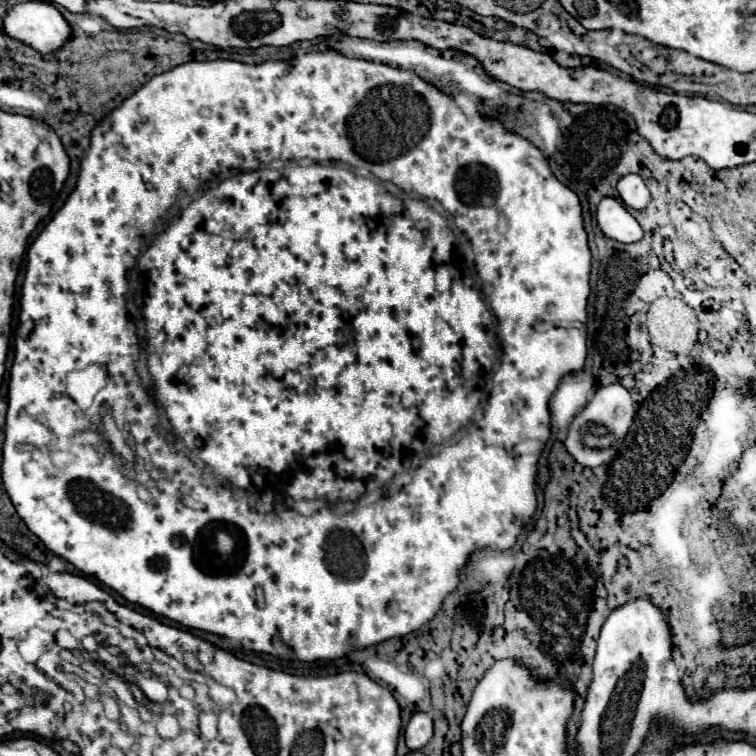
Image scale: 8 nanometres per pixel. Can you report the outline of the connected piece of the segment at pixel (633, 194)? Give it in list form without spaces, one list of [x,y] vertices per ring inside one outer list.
[[[629,174],[629,190],[627,190],[627,186],[625,186],[625,180],[619,180],[617,190],[619,190],[621,200],[623,200],[625,206],[629,206],[629,208],[643,210],[643,208],[647,208],[647,204],[651,202],[651,192],[649,192],[649,188],[647,188],[647,184],[645,184],[645,180],[643,180],[641,176]]]

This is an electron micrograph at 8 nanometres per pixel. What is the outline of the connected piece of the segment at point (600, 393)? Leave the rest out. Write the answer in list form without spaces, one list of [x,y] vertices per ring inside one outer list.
[[[621,384],[601,386],[597,390],[597,394],[593,396],[593,400],[573,420],[573,424],[569,428],[569,436],[565,440],[565,448],[583,466],[595,468],[595,466],[607,464],[623,448],[623,438],[629,432],[633,418],[635,418],[635,410],[633,410],[633,400],[631,400],[629,390],[623,388]]]

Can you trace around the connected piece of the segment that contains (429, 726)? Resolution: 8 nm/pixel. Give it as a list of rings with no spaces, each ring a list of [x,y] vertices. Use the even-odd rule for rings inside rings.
[[[413,714],[405,728],[405,742],[409,750],[421,750],[433,738],[433,720],[429,714]]]

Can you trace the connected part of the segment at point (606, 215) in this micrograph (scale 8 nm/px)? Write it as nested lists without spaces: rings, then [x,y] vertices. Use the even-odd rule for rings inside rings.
[[[603,198],[599,202],[597,224],[607,238],[623,244],[639,242],[643,238],[643,228],[617,198]]]

